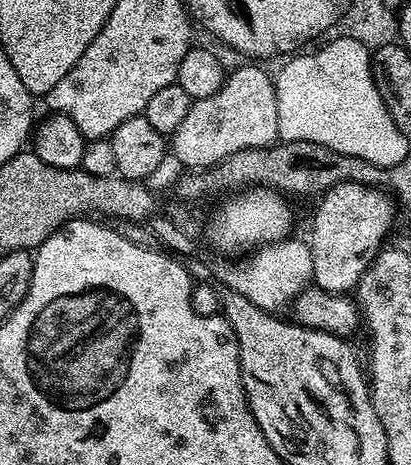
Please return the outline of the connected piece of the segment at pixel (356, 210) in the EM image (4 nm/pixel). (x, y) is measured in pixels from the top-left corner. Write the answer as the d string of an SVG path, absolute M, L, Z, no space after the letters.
M347 182L329 188L316 200L316 203L317 212L313 215L313 232L307 236L314 261L312 282L324 291L352 292L363 277L363 273L371 265L371 261L377 256L377 252L386 246L385 238L393 227L394 200L384 190L369 187L366 183Z

